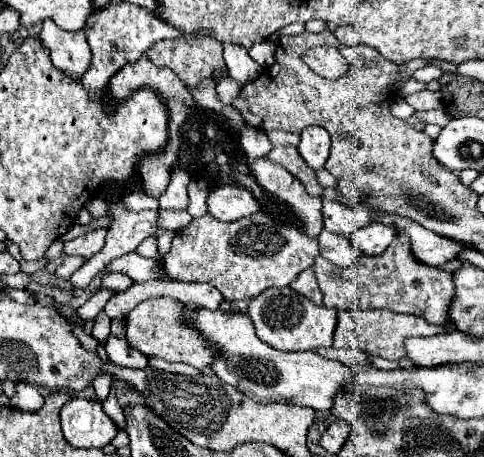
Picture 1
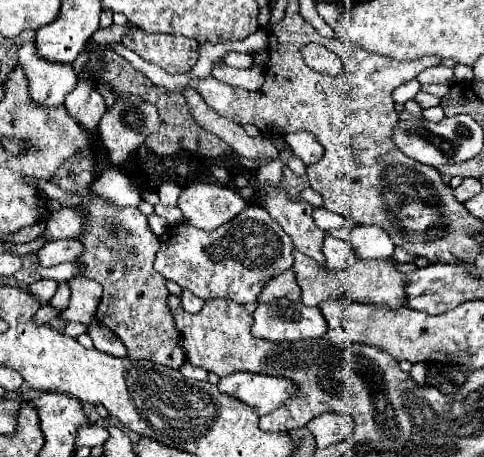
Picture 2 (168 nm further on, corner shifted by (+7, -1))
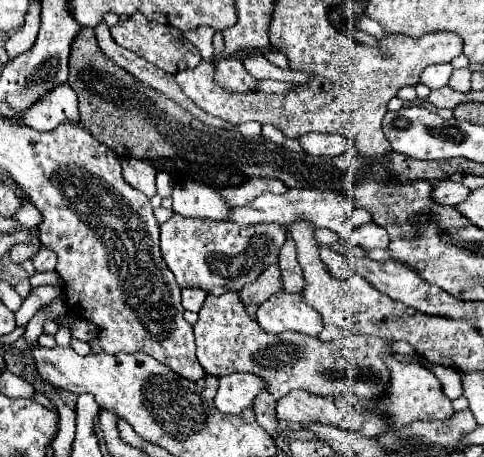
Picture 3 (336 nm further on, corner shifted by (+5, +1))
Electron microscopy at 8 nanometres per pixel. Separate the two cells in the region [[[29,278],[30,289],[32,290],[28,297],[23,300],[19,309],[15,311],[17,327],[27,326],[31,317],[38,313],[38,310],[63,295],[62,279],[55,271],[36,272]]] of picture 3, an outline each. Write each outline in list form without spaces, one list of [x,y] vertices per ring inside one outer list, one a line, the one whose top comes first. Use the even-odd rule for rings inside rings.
[[[55,271],[36,272],[34,275],[29,276],[29,278],[30,289],[32,290],[37,289],[42,285],[58,285],[58,287],[63,285],[60,275],[55,273]]]
[[[42,285],[29,292],[23,304],[15,311],[15,322],[17,327],[25,327],[29,324],[31,317],[38,313],[42,307],[50,304],[54,299],[63,295],[63,287],[58,285]]]

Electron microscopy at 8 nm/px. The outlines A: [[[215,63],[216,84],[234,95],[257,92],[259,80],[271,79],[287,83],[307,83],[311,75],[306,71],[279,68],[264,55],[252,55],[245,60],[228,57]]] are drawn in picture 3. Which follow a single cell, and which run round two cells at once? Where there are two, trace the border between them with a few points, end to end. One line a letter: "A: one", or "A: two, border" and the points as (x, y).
A: two, border (243, 60), (243, 65), (258, 81)

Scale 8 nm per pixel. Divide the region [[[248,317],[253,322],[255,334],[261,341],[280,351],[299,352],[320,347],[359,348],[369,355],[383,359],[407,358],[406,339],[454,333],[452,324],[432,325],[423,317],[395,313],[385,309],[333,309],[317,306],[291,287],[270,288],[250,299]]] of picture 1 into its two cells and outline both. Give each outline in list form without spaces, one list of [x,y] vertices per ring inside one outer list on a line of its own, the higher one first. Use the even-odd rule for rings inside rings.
[[[291,287],[270,288],[250,299],[248,317],[261,341],[280,351],[299,352],[331,347],[337,325],[337,309],[317,306]]]
[[[341,309],[337,311],[337,325],[334,330],[332,347],[359,348],[369,355],[389,360],[400,360],[407,358],[406,339],[454,333],[455,330],[454,325],[450,323],[448,325],[432,325],[427,320],[423,320],[423,317],[395,313],[385,309]]]

